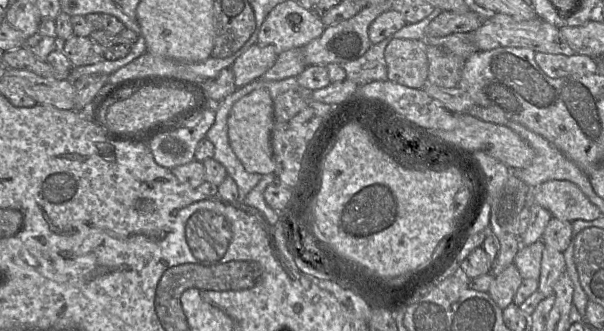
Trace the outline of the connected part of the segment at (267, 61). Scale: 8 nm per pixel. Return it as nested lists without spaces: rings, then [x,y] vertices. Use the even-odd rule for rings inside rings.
[[[252,45],[231,66],[237,89],[261,78],[275,64],[277,57],[272,45]]]

